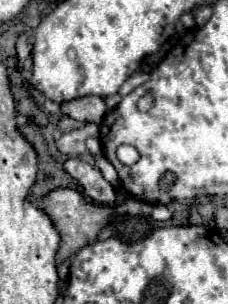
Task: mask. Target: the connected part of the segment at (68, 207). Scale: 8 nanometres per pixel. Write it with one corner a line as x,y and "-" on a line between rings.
54,189
48,195
42,197
40,201
40,209
52,219
54,227
60,233
60,249
56,255
56,263
62,265
68,257
76,255
84,245
96,241
100,229
108,223
110,215
124,211
126,207
116,207
116,209
108,209
108,207
98,207
92,201
84,199
76,189

